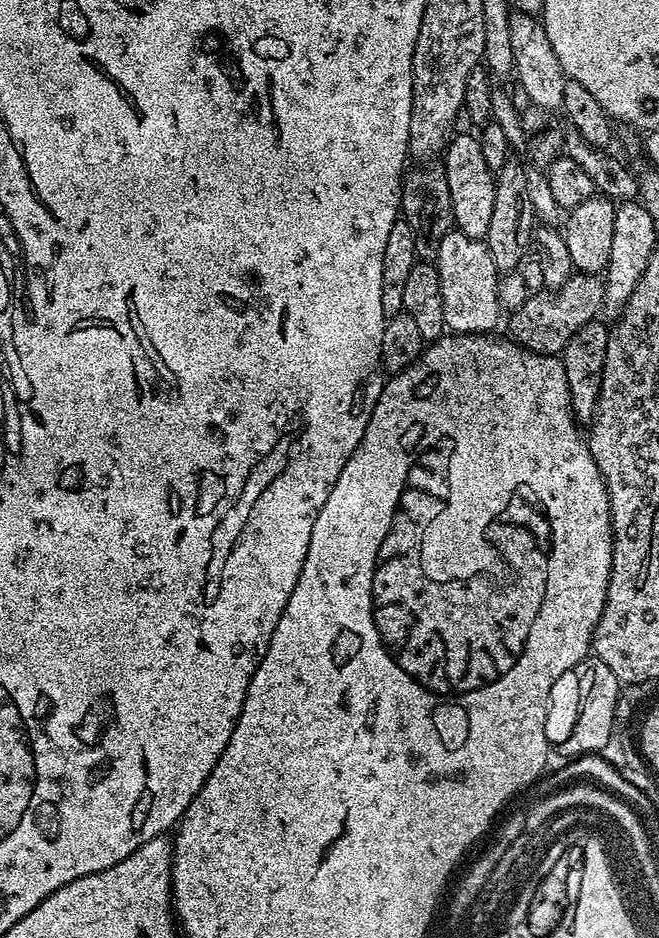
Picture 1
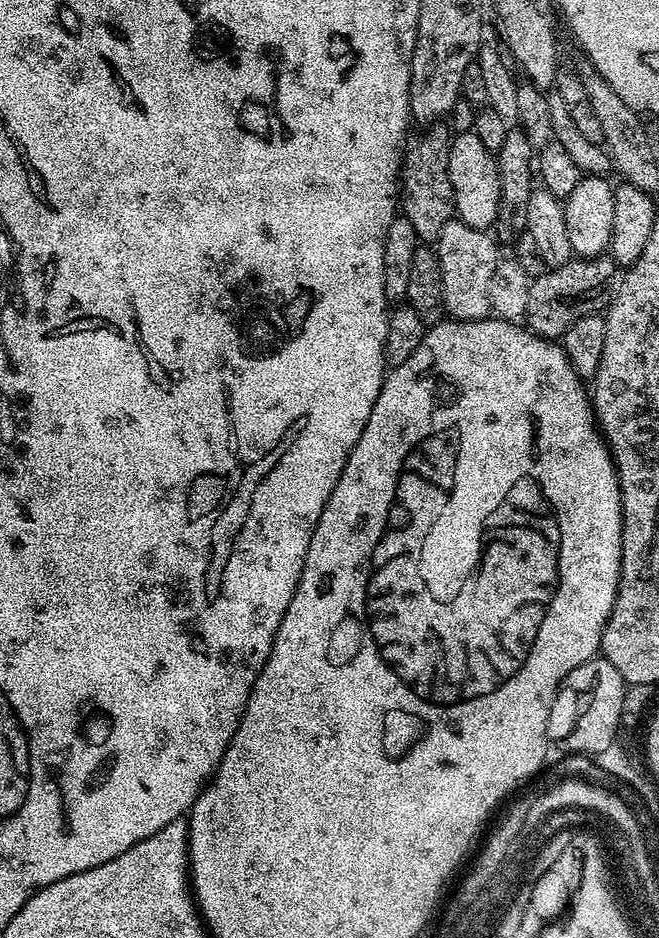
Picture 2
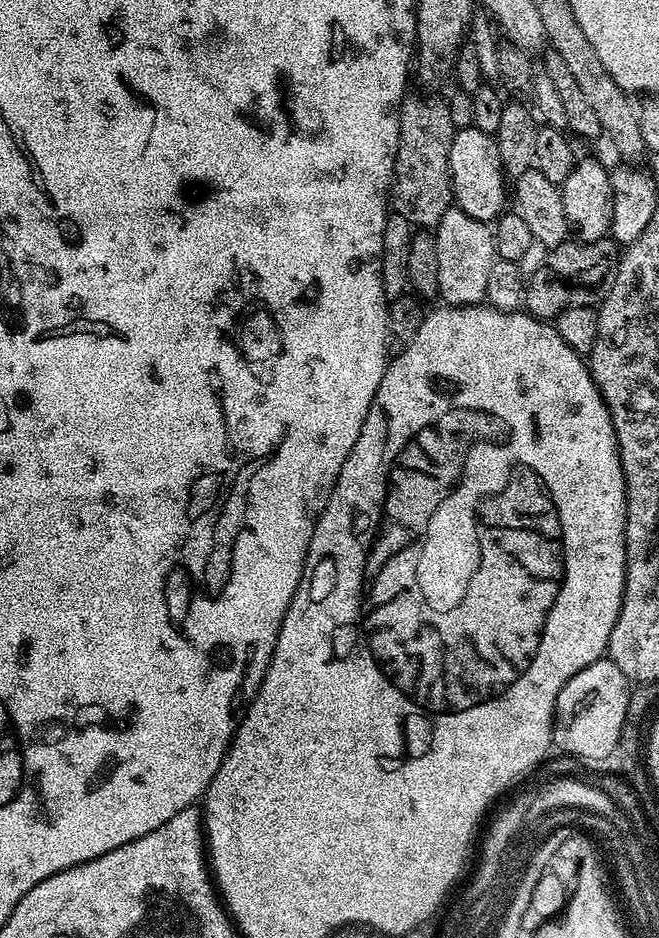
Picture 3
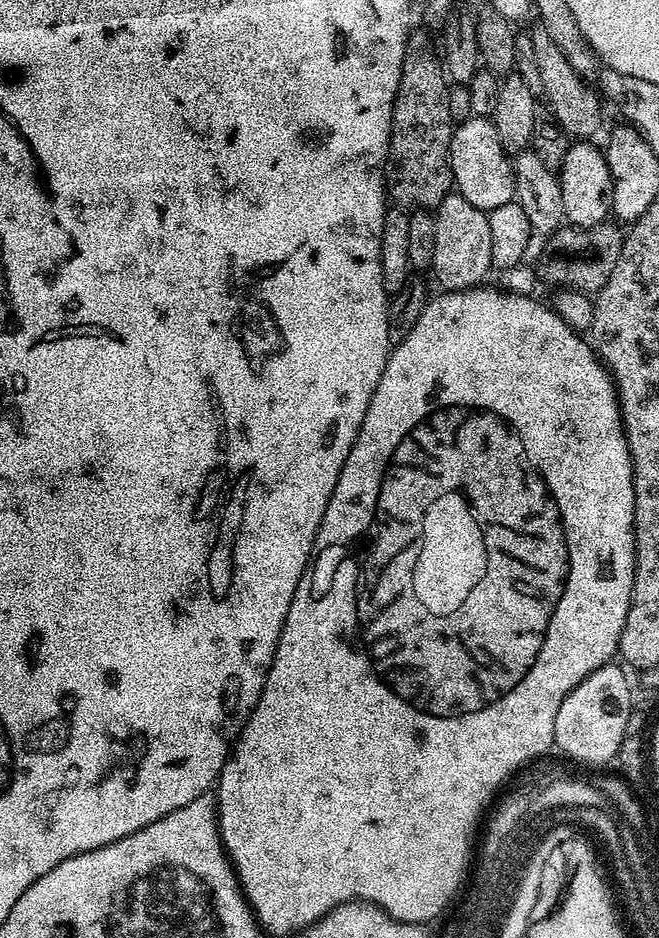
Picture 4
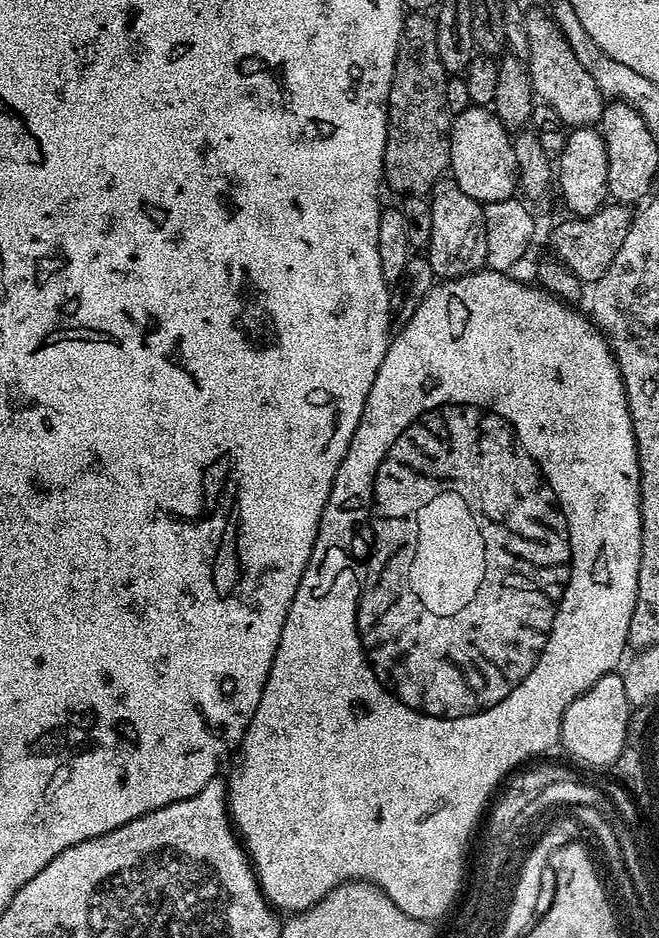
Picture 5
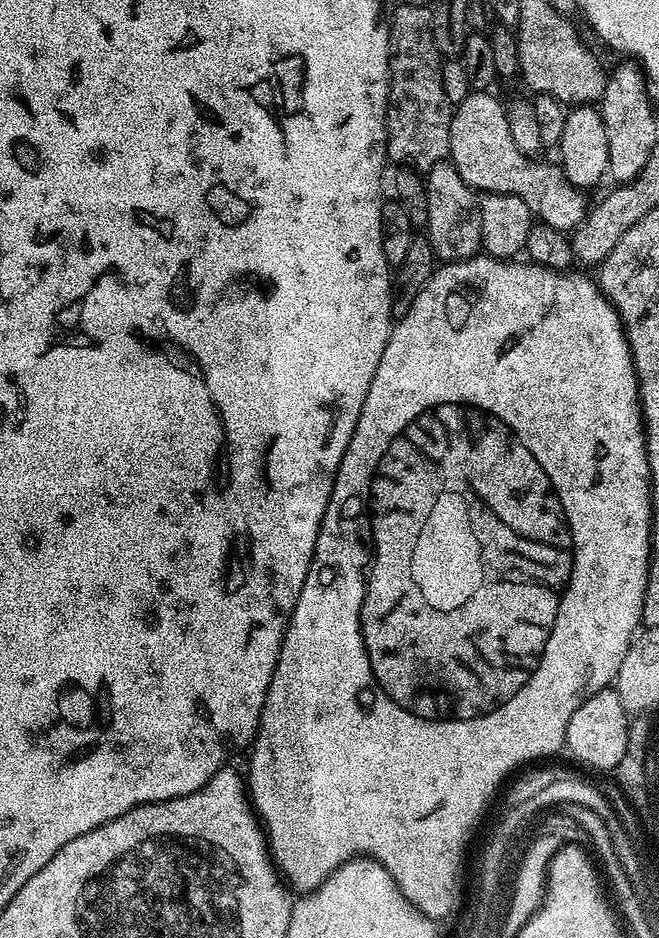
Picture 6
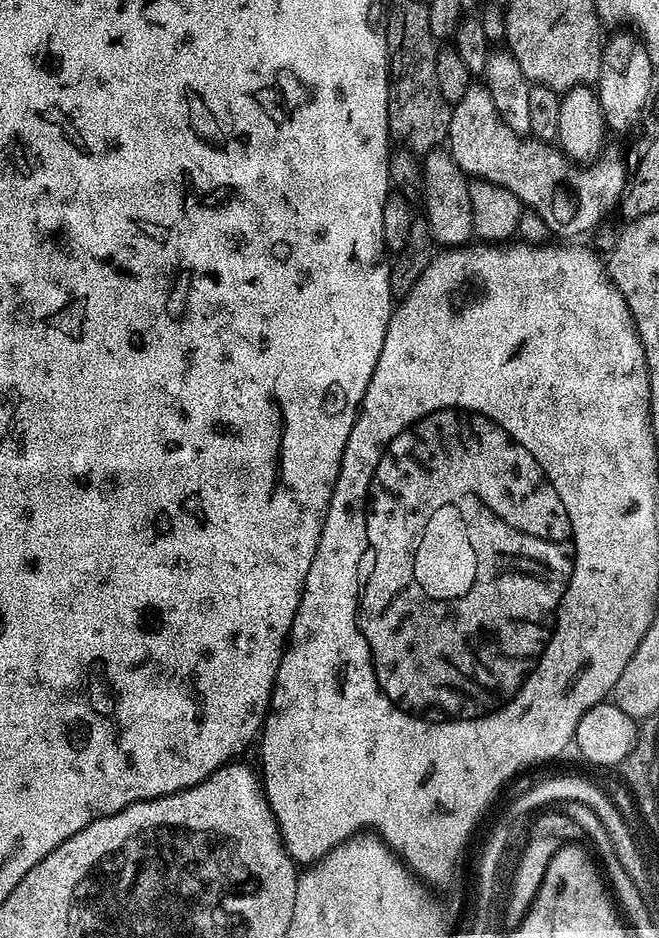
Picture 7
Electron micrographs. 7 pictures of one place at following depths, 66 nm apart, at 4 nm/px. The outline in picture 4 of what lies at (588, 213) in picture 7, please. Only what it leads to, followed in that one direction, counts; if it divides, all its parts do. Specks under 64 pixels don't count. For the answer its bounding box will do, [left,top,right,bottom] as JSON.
[450,116,514,213]

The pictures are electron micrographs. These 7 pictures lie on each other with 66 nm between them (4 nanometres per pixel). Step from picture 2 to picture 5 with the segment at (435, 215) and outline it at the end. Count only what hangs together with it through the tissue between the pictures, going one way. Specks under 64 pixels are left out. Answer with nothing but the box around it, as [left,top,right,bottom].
[384,14,454,197]

